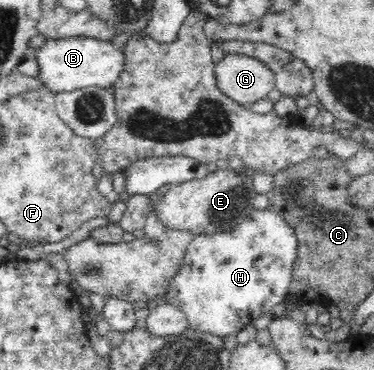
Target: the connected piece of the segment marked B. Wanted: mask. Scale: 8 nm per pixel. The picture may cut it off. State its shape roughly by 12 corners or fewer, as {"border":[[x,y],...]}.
{"border":[[81,36],[47,39],[38,80],[54,93],[113,90],[123,49]]}

